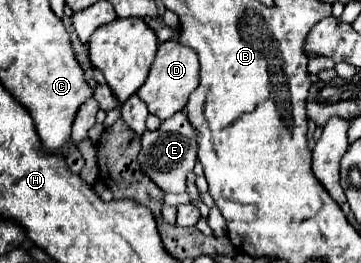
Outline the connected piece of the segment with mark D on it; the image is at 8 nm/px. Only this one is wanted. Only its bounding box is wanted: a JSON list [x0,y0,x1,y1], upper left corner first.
[137,40,199,120]

